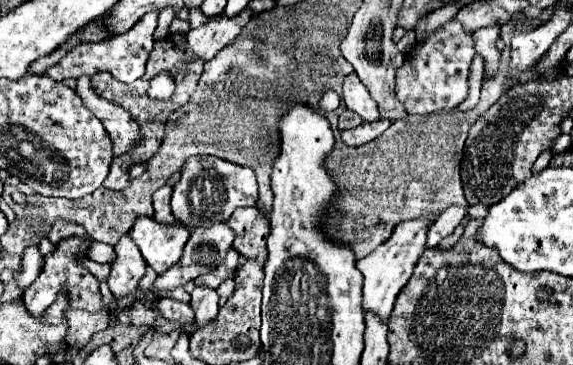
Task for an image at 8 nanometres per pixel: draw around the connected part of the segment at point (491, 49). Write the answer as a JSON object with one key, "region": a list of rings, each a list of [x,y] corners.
{"region":[[[493,23],[489,27],[477,29],[473,35],[475,35],[475,51],[485,57],[485,73],[493,77],[499,63],[499,49],[495,47],[495,41],[501,35],[501,27],[499,23]]]}

